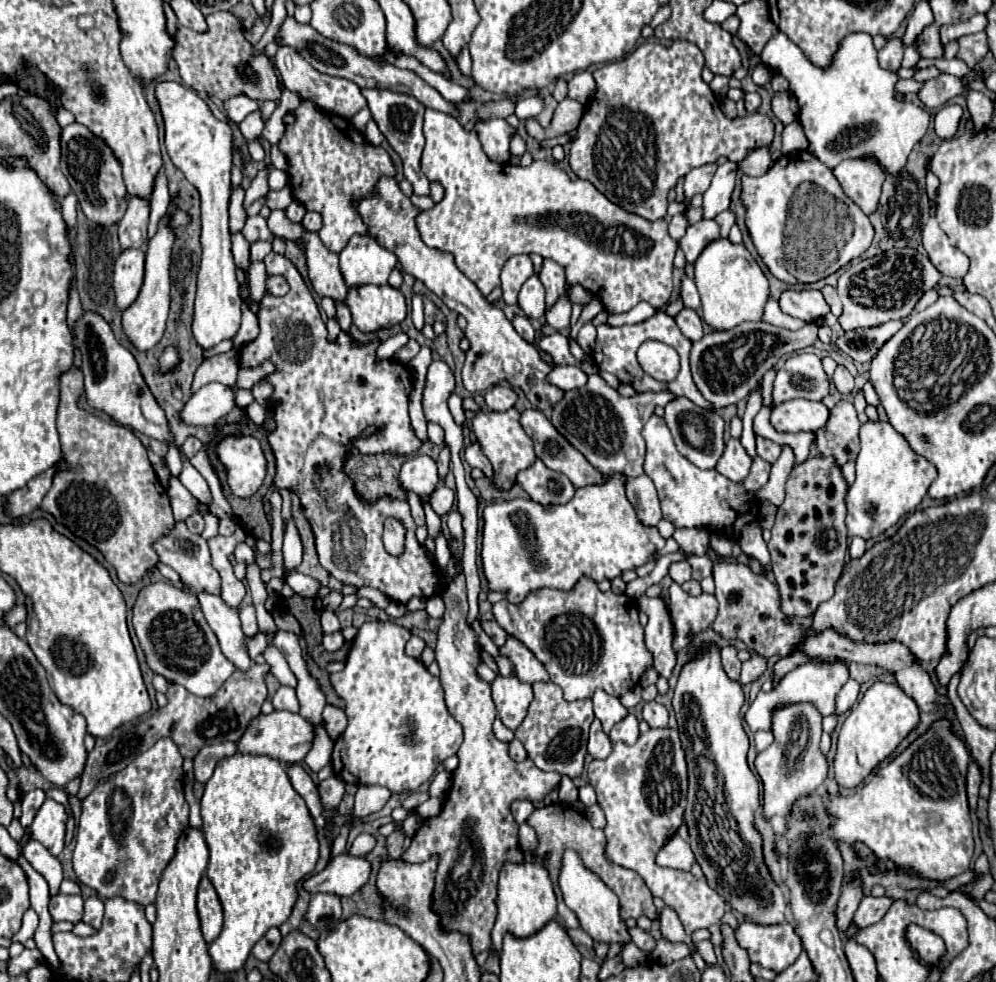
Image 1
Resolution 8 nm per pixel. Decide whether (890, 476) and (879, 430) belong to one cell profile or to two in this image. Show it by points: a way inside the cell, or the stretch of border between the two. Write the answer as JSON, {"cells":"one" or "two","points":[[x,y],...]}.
{"cells":"one","points":[[876,453]]}

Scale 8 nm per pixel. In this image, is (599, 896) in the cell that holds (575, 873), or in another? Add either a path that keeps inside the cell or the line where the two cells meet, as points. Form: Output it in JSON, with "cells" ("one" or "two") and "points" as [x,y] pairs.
{"cells":"one","points":[[583,888]]}

